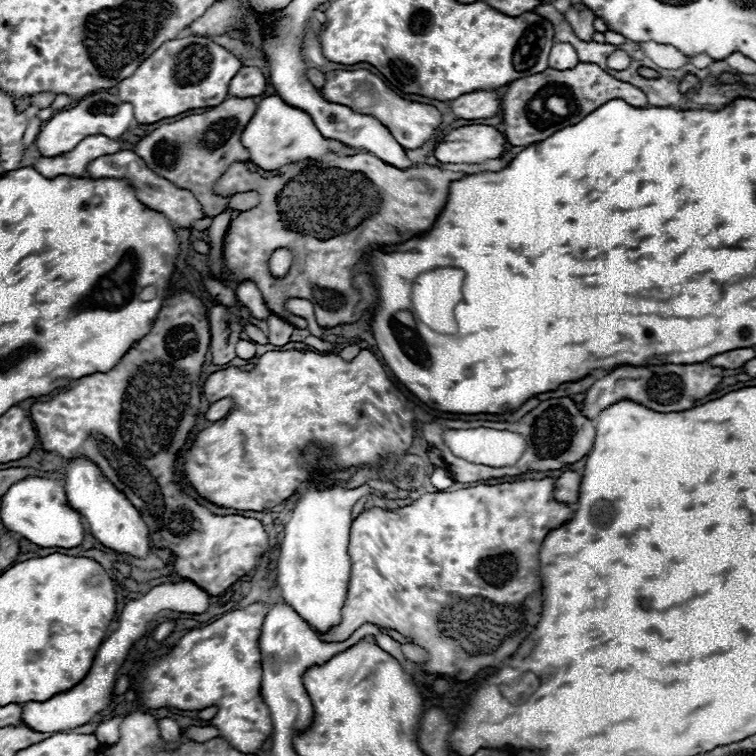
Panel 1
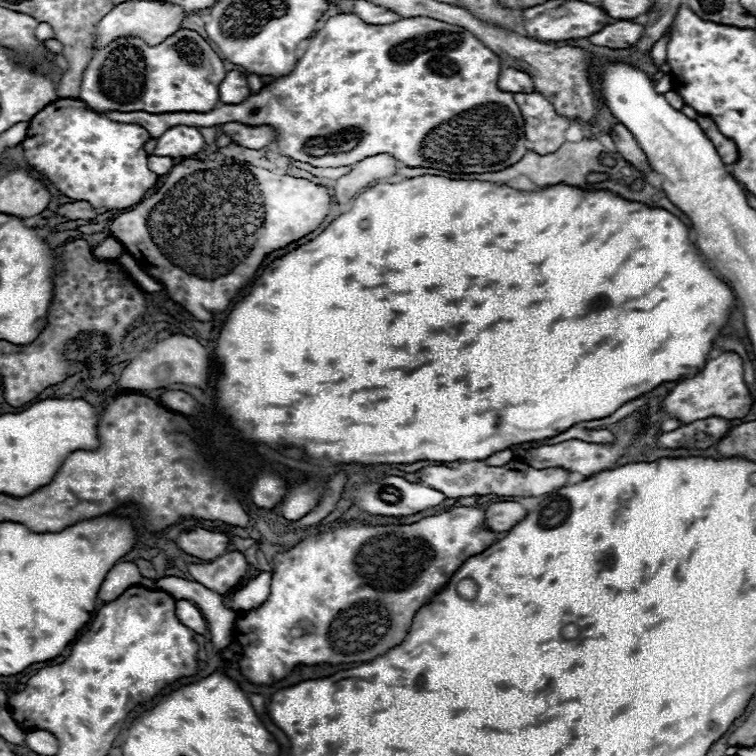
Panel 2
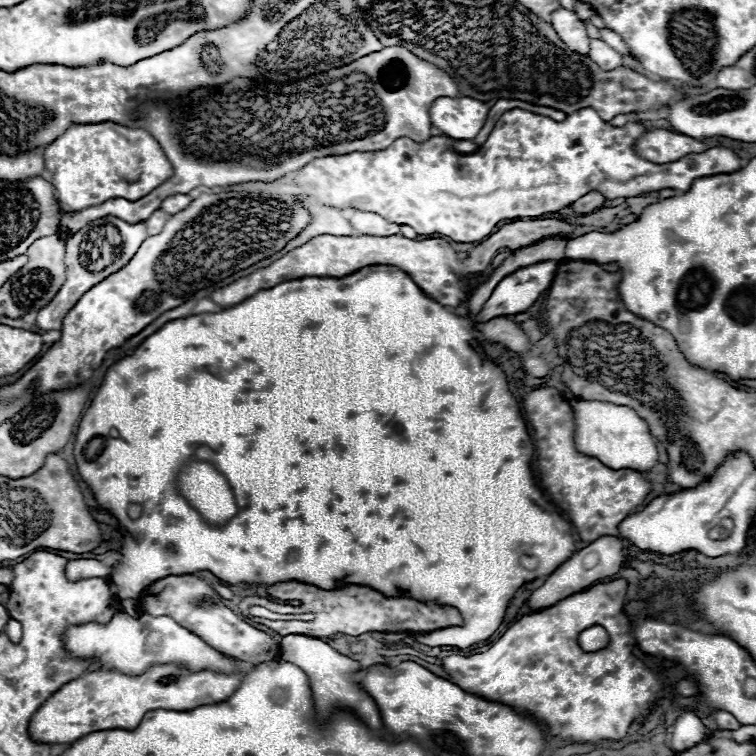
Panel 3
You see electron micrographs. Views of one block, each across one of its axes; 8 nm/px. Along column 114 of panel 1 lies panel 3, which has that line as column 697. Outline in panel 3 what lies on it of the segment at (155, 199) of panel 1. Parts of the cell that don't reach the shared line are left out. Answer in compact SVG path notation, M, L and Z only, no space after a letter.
M514 108L500 116L492 134L476 152L460 154L452 150L452 138L448 136L430 138L424 144L410 138L398 138L384 150L316 158L296 172L296 184L302 196L314 196L322 204L334 208L358 208L364 212L374 212L384 216L388 222L408 224L424 236L446 236L454 242L480 242L492 234L492 228L500 220L526 216L534 218L548 212L558 212L590 190L602 192L608 200L640 196L644 192L658 192L662 188L686 192L696 178L730 174L740 168L740 158L730 148L722 146L708 148L700 154L688 154L666 164L648 162L644 158L638 158L632 150L636 138L640 138L644 132L646 128L634 122L628 122L622 128L614 128L604 122L592 108L582 108L574 114L568 114L562 122Z

